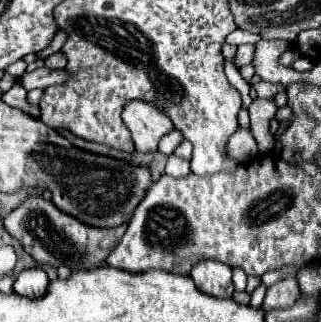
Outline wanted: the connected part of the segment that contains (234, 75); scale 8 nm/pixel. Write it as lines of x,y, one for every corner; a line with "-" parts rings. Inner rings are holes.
225,60
225,74
227,74
229,82
231,82
239,92
243,92
243,108
247,108
247,106
251,104
251,98
249,98
249,90
251,90
251,86
245,86
245,80
241,78
237,66
235,66
231,60

